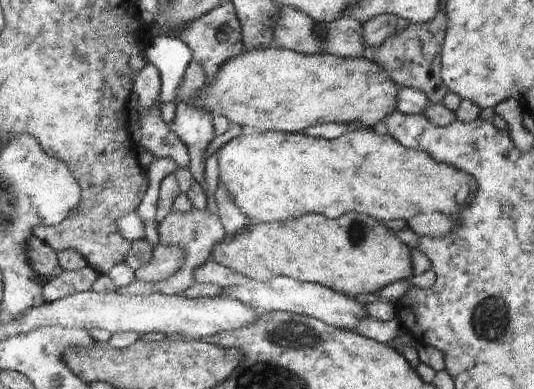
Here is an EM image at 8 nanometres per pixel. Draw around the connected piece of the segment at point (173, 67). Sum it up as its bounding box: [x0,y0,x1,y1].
[145,35,193,105]

